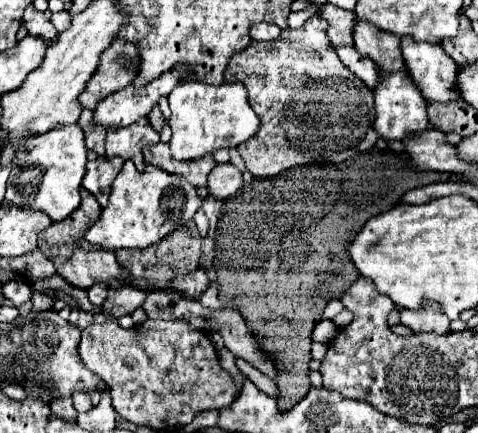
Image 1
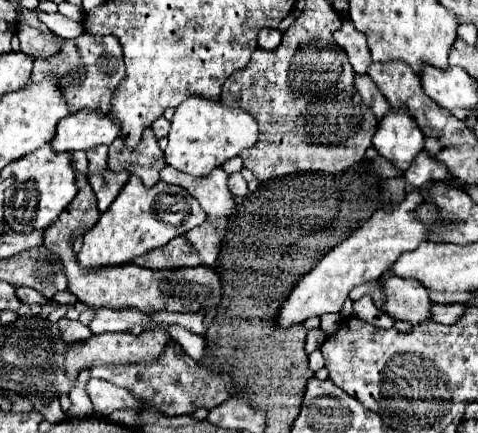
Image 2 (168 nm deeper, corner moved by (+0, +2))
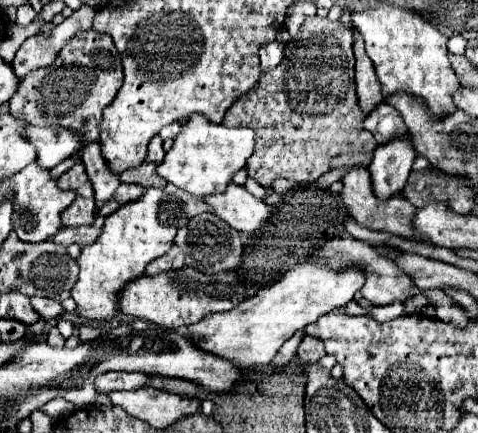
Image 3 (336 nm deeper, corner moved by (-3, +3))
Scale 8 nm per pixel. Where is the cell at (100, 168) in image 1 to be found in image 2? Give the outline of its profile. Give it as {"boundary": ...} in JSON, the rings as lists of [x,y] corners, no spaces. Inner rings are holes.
{"boundary":[[[105,170],[103,174],[89,174],[89,184],[97,196],[101,212],[111,206],[111,202],[117,198],[119,190],[127,182],[127,178],[129,178],[129,174],[125,170],[123,172]]]}

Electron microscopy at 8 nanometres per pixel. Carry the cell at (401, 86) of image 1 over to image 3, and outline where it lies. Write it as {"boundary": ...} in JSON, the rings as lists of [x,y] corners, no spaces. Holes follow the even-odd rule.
{"boundary":[[[394,139],[376,147],[368,171],[372,175],[372,189],[378,199],[390,199],[404,189],[414,159],[416,151],[408,139]]]}

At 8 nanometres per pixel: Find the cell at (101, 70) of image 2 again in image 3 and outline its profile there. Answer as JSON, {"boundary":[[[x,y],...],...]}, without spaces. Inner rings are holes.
{"boundary":[[[82,31],[72,37],[68,45],[60,49],[54,63],[44,69],[30,71],[18,91],[12,95],[10,113],[16,119],[28,121],[38,127],[62,127],[80,133],[84,143],[98,141],[98,125],[102,123],[102,111],[108,107],[118,89],[122,87],[122,63],[110,35],[96,31]]]}

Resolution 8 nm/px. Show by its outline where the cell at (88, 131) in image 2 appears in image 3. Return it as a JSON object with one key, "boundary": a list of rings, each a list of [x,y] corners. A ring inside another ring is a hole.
{"boundary":[[[26,125],[22,129],[22,137],[26,137],[36,147],[36,161],[42,169],[56,167],[82,147],[82,139],[78,137],[78,133],[56,127],[42,129]]]}

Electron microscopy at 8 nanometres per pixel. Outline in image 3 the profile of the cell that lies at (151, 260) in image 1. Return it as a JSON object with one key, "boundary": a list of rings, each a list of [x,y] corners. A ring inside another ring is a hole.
{"boundary":[[[174,245],[174,247],[170,249],[170,253],[166,253],[166,255],[158,257],[158,259],[154,259],[154,261],[146,267],[146,275],[154,277],[154,275],[158,275],[158,273],[162,273],[162,271],[174,271],[174,269],[182,269],[182,267],[184,267],[184,253],[178,251],[178,247]]]}

